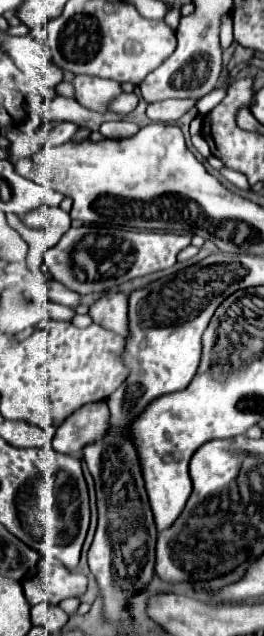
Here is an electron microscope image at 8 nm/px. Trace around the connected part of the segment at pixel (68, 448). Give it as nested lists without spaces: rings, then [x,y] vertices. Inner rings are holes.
[[[105,401],[89,403],[75,411],[53,437],[53,449],[73,455],[85,445],[109,435],[109,407]]]

